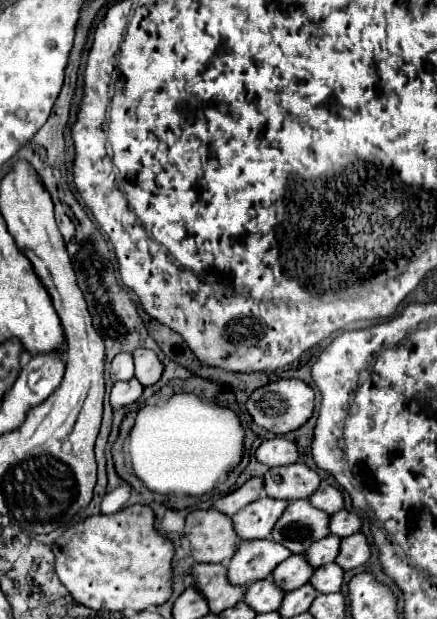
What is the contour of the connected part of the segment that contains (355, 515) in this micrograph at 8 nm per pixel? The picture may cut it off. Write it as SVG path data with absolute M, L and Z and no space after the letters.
M342 509L340 513L334 513L330 517L330 533L348 537L352 533L358 533L362 529L362 515L358 511Z

